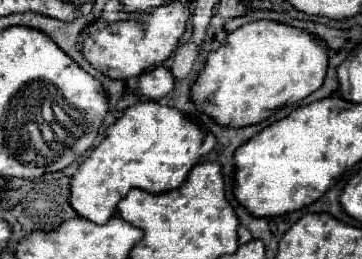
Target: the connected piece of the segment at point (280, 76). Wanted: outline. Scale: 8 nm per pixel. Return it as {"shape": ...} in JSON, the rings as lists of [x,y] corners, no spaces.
{"shape":[[[256,20],[230,32],[228,38],[210,52],[204,70],[200,72],[198,80],[192,86],[192,102],[198,106],[210,104],[210,114],[218,124],[242,128],[270,118],[274,110],[286,104],[304,100],[322,86],[326,72],[328,72],[328,48],[316,34],[288,26],[284,22]]]}

